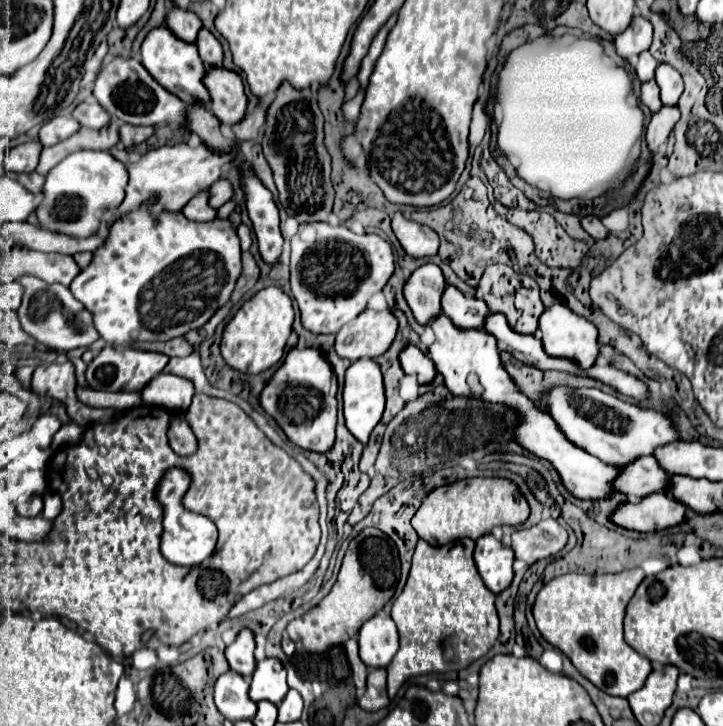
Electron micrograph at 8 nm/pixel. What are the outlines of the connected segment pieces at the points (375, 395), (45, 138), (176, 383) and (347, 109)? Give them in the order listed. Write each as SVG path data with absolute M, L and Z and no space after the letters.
M358 359L354 361L346 371L344 381L344 417L348 431L366 445L372 429L378 425L380 417L384 413L384 385L382 385L382 373L374 359Z
M54 117L54 119L50 119L48 123L42 125L40 143L44 147L56 145L56 143L68 139L70 135L74 135L74 131L80 131L80 123L76 123L76 119L72 119L72 117Z
M160 373L148 387L142 389L142 399L148 405L158 405L170 411L186 411L190 407L194 395L194 387L188 379Z
M359 91L353 99L347 101L343 105L342 112L344 113L346 121L352 121L358 118L364 97L365 91Z

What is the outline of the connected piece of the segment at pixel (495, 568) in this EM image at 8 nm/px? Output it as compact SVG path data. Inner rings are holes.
M482 535L476 539L474 561L484 585L488 585L492 593L500 593L512 583L514 551L504 547L494 535Z

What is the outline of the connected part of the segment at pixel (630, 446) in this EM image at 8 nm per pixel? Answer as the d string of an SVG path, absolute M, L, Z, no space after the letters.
M554 387L546 395L546 401L552 419L560 425L564 435L572 443L612 467L630 465L640 457L654 455L656 447L680 441L680 433L674 425L672 415L652 407L640 407L622 401L616 395L608 395L600 389Z

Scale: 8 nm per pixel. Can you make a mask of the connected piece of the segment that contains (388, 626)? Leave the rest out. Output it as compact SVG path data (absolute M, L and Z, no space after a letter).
M388 615L368 619L358 635L360 657L368 667L388 667L398 651L398 631Z

